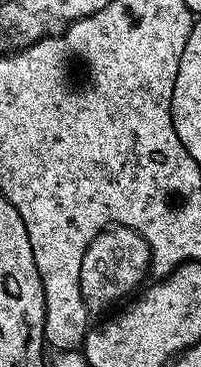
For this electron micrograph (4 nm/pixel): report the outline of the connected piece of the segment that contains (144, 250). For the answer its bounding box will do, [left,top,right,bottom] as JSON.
[79,225,151,312]

